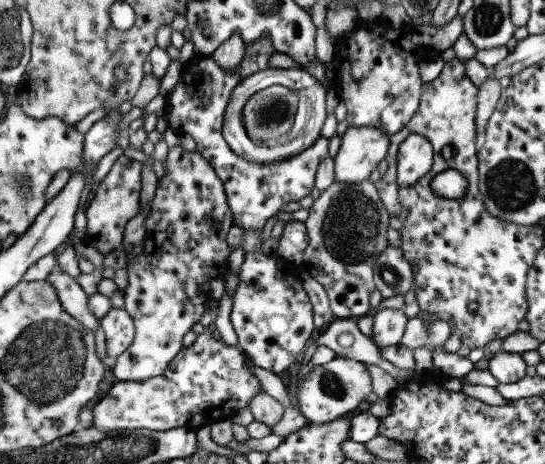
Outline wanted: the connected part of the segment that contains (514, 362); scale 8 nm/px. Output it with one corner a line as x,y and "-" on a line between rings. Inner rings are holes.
496,351
487,358
485,368
500,384
516,382
525,375
527,364
521,357
521,353

